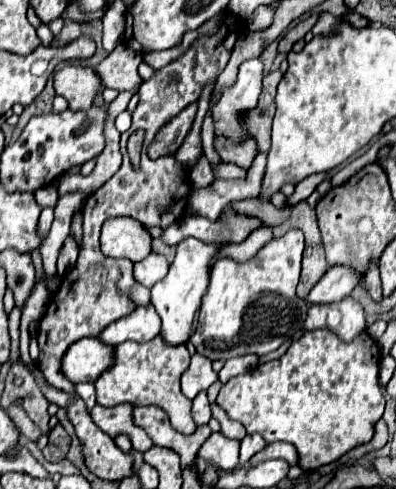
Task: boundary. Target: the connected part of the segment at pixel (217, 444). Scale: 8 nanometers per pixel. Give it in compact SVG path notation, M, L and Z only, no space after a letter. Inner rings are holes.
M212 433L198 451L198 457L212 461L222 469L232 469L239 461L240 441L228 439L222 433Z

